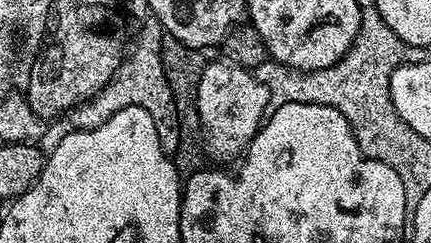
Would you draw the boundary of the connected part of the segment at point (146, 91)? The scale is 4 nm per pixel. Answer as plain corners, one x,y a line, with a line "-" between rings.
148,27
145,34
139,36
140,48
127,56
127,60
132,62
132,75
118,75
118,80
111,89
105,90
103,96
79,103
67,112
66,119
73,130
89,131
104,125
124,108
141,107
150,113
150,121
156,119
159,123
159,135
180,142
180,114
176,112
174,97
170,93
168,74
162,69
162,57
156,53
156,38
149,36
151,31
152,27

